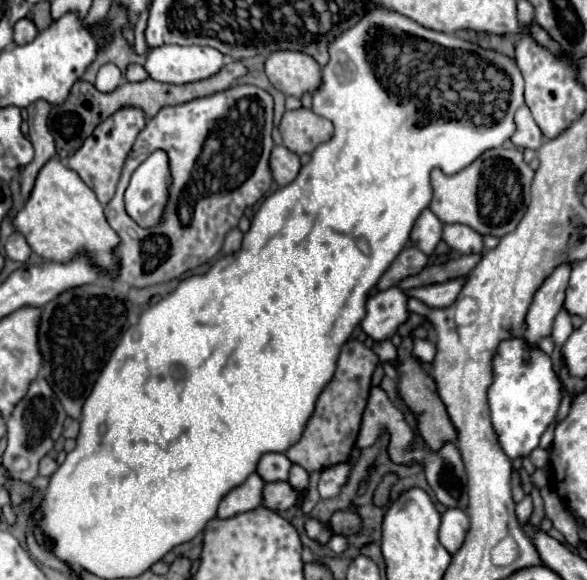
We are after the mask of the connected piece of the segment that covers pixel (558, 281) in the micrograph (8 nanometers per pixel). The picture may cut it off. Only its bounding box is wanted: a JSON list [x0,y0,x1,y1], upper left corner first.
[524,263,570,345]

